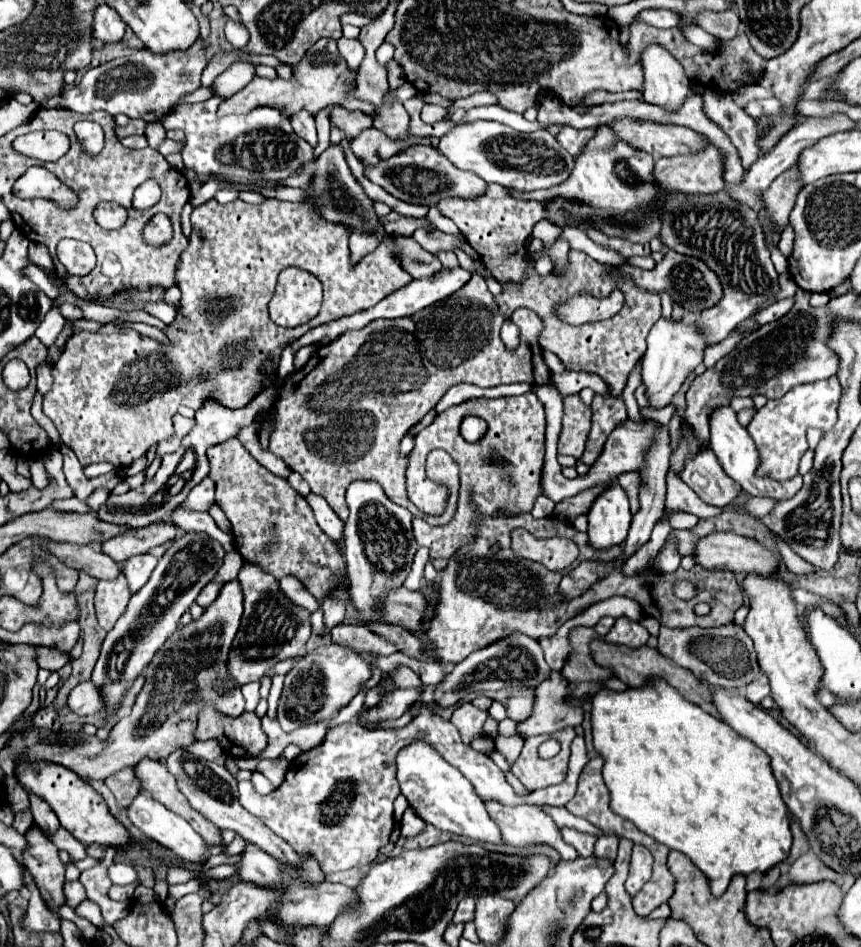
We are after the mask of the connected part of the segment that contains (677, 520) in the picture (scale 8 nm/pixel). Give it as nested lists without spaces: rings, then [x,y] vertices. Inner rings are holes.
[[[675,512],[673,516],[669,516],[669,522],[675,526],[675,528],[681,528],[681,530],[689,530],[691,526],[697,524],[697,516],[695,514],[689,514],[689,512]]]

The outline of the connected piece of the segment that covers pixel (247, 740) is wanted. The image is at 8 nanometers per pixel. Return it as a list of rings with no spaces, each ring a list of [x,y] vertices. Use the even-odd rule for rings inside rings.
[[[213,708],[199,712],[197,740],[217,738],[227,754],[243,758],[257,756],[267,746],[267,734],[255,712],[243,712],[237,718],[223,716]],[[239,748],[239,750],[235,750]]]

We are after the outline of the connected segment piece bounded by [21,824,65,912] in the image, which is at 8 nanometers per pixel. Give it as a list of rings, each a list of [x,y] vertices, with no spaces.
[[[35,824],[25,832],[25,838],[27,838],[27,848],[23,850],[21,856],[23,864],[33,874],[47,906],[53,912],[57,912],[57,908],[65,902],[63,896],[65,866],[57,856],[57,846],[51,840],[47,840],[47,836]]]

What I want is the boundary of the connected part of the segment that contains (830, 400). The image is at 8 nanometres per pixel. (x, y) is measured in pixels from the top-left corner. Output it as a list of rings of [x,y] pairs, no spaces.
[[[827,378],[821,382],[801,384],[791,388],[783,398],[767,400],[763,408],[757,410],[753,420],[747,426],[747,432],[751,434],[761,464],[757,468],[757,476],[767,476],[771,480],[785,480],[793,478],[797,474],[797,466],[801,456],[809,450],[807,444],[807,430],[819,428],[823,432],[831,430],[835,426],[835,420],[839,416],[839,400],[841,400],[841,384],[839,378]]]

